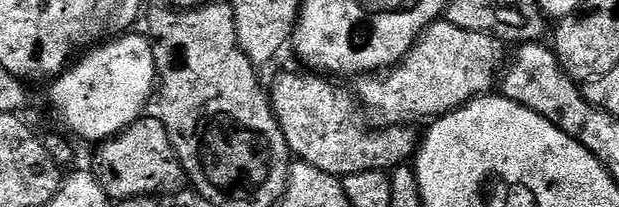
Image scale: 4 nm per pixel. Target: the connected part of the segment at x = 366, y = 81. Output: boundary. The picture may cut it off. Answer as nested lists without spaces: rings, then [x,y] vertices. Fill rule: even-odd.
[[[439,18],[422,31],[422,35],[404,59],[385,74],[357,77],[358,96],[370,116],[382,126],[409,125],[410,120],[433,121],[446,116],[468,101],[487,95],[495,87],[496,77],[504,64],[503,41],[487,32],[460,30],[445,18]]]

